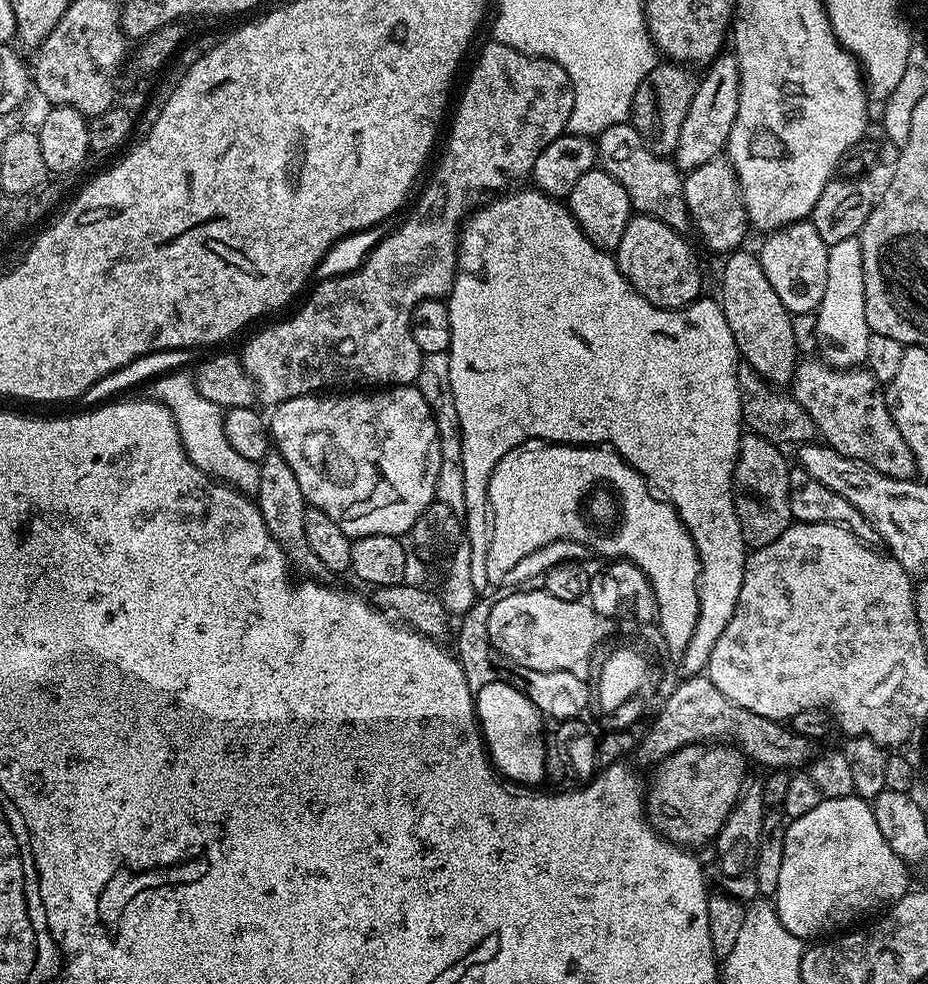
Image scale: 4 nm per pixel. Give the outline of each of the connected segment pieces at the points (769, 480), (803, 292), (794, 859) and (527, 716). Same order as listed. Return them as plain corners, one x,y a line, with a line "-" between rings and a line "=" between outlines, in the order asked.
744,434
740,437
740,452
736,456
736,473
732,475
732,483
738,522
742,526
745,541
753,549
774,542
785,532
788,525
793,523
792,511
790,510
790,463
788,464
787,458
780,452
783,452
781,445
772,444
761,436
=
810,222
788,224
784,228
778,228
775,232
767,233
763,237
764,245
758,248
758,255
762,262
762,270
766,278
770,278
770,286
774,286
774,294
782,298
782,306
793,314
799,312
815,313
822,302
822,294
826,294
826,262
828,261
829,245
818,238
818,230
=
855,794
846,798
821,799
820,804
810,810
810,814
795,817
785,827
782,870
778,874
774,897
776,913
782,926
786,926
790,934
797,936
801,942
808,942
828,934
823,932
828,932
831,928
843,929
848,926
843,924
848,924
883,904
895,905
896,901
910,891
908,872
909,865
898,854
894,854
894,850
890,850
890,842
882,838
882,830
878,830
878,822
874,822
869,801
=
498,678
490,686
474,693
476,719
495,771
505,781
520,786
536,786
546,776
544,756
544,724
541,712
530,698
507,679

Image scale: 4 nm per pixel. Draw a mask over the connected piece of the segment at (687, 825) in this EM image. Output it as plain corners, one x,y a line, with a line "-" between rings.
728,742
687,744
684,748
679,748
655,765
652,785
649,783
646,788
647,819
661,836
681,846
715,841
745,786
744,764
746,765
746,757
743,751

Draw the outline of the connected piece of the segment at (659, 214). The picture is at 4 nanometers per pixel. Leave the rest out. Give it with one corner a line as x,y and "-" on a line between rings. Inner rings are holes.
631,122
610,126
595,137
594,143
598,167
619,182
622,190
626,190
633,213
652,216
681,234
692,228
692,219
686,206
684,176
680,169
669,157
657,156
652,152

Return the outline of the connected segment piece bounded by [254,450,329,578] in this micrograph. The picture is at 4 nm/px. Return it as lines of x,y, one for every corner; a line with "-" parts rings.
275,450
268,451
259,461
260,473
258,474
258,486
254,493
254,499
260,508
262,518
266,522
266,528
282,546
289,565
296,568
308,578
324,578
329,575
326,566
318,562
314,550
310,550
310,542
306,542
306,513
309,505
302,494
302,486
298,486
298,478
294,478
294,470
290,470
290,462
282,458
282,454

